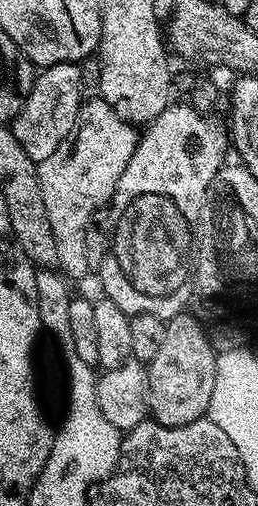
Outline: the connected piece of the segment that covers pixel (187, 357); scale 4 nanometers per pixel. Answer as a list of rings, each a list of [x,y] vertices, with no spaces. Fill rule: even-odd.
[[[184,309],[166,320],[165,342],[161,344],[157,357],[153,357],[147,364],[147,410],[155,422],[170,427],[189,425],[204,418],[209,409],[209,401],[213,401],[217,351],[212,336],[207,336],[202,321],[189,312],[190,310]]]

